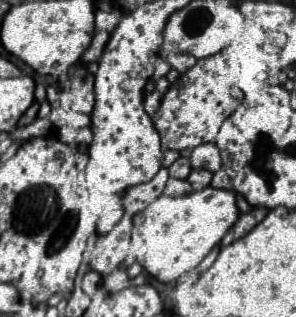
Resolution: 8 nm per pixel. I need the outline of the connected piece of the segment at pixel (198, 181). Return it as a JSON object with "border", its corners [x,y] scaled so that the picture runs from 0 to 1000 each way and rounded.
{"border":[[[652,536],[632,568],[645,574],[652,599],[686,599],[686,593],[699,593],[713,580],[713,562],[720,562],[720,549],[699,543],[699,536]]]}

